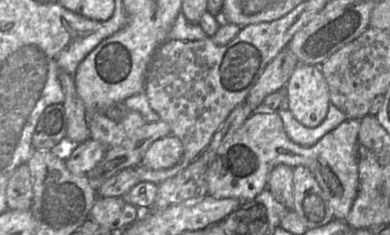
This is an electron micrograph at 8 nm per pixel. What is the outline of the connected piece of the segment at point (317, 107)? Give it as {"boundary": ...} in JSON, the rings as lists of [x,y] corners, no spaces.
{"boundary":[[[299,64],[285,86],[284,95],[288,97],[293,116],[308,128],[319,126],[328,114],[330,94],[320,65]]]}

